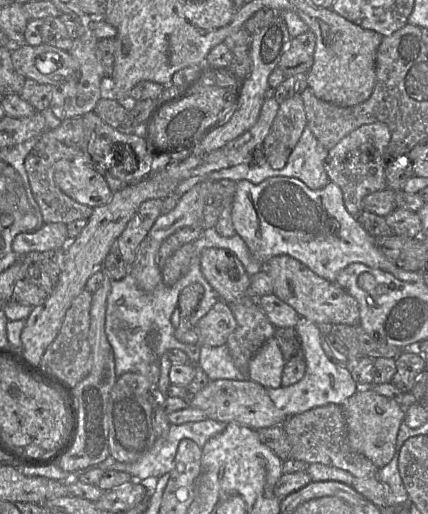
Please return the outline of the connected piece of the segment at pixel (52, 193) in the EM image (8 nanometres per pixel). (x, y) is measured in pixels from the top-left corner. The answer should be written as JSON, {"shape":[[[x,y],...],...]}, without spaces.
{"shape":[[[46,129],[41,135],[38,143],[28,153],[25,159],[25,169],[28,175],[30,187],[36,200],[42,218],[47,223],[64,223],[70,224],[79,219],[88,220],[92,215],[93,208],[80,204],[66,194],[64,194],[54,181],[54,167],[57,161],[61,159],[74,159],[77,157],[85,157],[86,155],[81,148],[71,147],[56,140],[51,130]]]}

